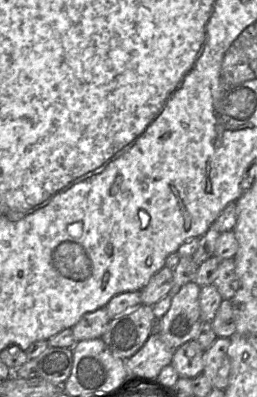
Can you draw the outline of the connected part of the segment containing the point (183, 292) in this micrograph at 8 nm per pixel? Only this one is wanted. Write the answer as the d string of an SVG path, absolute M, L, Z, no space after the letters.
M194 281L183 285L174 294L169 310L161 318L160 335L172 349L197 338L202 324L200 290L201 287Z

